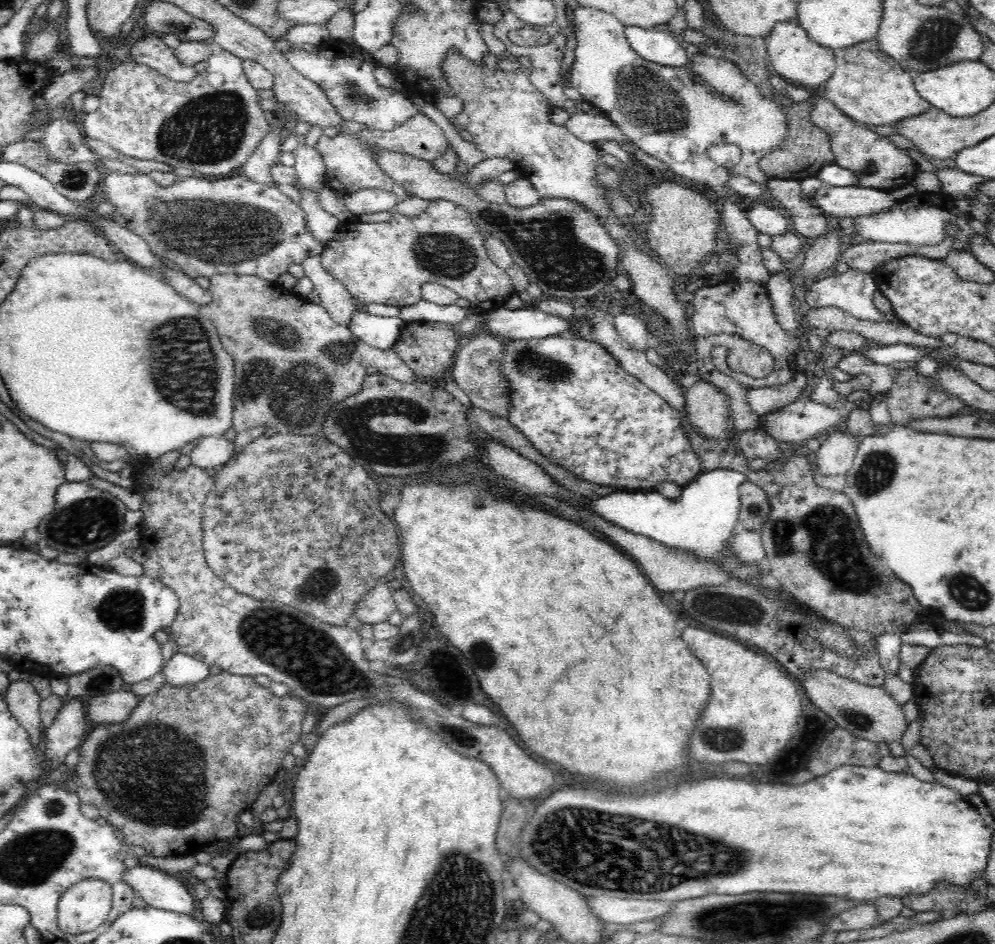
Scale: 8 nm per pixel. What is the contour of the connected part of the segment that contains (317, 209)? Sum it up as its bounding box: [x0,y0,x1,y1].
[299,191,343,244]

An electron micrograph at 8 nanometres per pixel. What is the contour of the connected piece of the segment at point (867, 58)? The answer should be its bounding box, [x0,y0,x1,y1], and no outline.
[825,39,931,126]

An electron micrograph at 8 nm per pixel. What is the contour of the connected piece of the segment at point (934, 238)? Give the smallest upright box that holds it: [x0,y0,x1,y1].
[852,196,978,252]

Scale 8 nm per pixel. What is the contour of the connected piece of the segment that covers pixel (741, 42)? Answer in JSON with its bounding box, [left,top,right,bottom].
[700,14,773,97]

